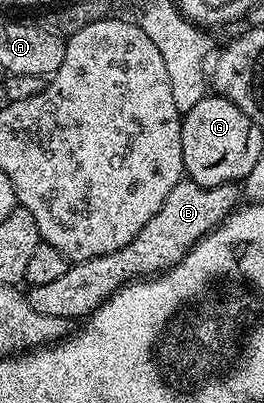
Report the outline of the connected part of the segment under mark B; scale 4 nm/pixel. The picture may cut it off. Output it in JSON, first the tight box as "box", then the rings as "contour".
{"box":[28,181,240,320],"contour":[[[189,181],[177,183],[172,193],[164,197],[164,205],[160,205],[156,217],[152,217],[152,221],[148,221],[148,225],[144,225],[144,229],[140,229],[140,233],[136,233],[136,237],[132,237],[124,249],[116,249],[116,253],[104,253],[88,261],[71,263],[70,268],[57,281],[30,287],[28,298],[32,309],[48,317],[85,320],[126,284],[157,277],[163,271],[175,267],[209,231],[219,227],[230,212],[239,206],[238,195],[240,199],[238,183],[215,187],[201,187]]]}

